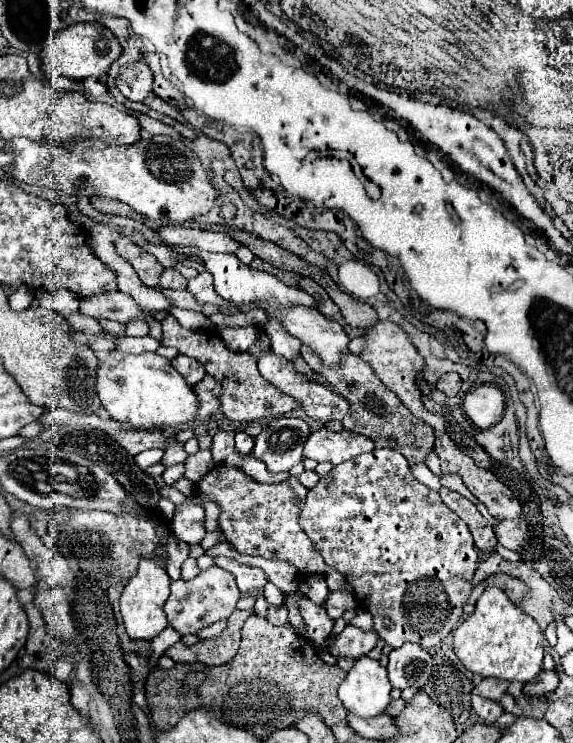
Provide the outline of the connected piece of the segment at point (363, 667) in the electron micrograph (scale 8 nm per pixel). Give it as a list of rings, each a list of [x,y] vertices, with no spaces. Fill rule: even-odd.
[[[368,656],[356,660],[338,688],[338,698],[344,708],[360,718],[374,718],[390,704],[390,680],[386,668]]]

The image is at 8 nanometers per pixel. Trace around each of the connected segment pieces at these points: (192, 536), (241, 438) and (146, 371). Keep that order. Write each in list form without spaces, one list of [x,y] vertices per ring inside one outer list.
[[[186,502],[184,506],[186,508],[180,510],[178,514],[174,514],[172,520],[170,520],[172,532],[176,534],[178,540],[182,540],[186,544],[200,544],[200,540],[206,534],[206,528],[204,528],[204,508],[196,506],[192,502]]]
[[[236,432],[236,450],[240,454],[248,454],[254,448],[254,438],[248,436],[246,432]]]
[[[110,350],[108,358],[98,366],[98,396],[110,418],[132,426],[134,430],[178,430],[182,424],[196,420],[200,402],[194,388],[186,384],[180,372],[176,372],[170,360],[156,352],[126,354]]]

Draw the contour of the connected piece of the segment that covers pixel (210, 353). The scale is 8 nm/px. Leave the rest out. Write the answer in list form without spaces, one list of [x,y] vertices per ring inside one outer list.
[[[166,316],[162,322],[162,330],[164,330],[164,340],[162,340],[164,346],[174,346],[174,348],[178,348],[180,354],[196,358],[198,362],[204,364],[206,372],[222,384],[220,406],[222,406],[222,412],[230,420],[252,422],[258,418],[268,418],[270,414],[282,416],[286,412],[298,408],[298,402],[294,398],[282,394],[268,380],[262,378],[262,374],[258,372],[258,366],[256,366],[256,356],[252,356],[250,352],[232,352],[214,328],[188,330],[188,328],[180,326],[180,322],[174,316]]]

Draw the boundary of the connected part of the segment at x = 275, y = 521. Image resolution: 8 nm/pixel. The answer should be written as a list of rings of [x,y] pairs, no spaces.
[[[222,466],[222,478],[218,478],[218,470],[220,468],[212,470],[198,484],[198,496],[202,500],[214,500],[222,508],[222,514],[218,518],[220,530],[226,540],[232,542],[236,550],[240,550],[240,554],[260,556],[268,560],[286,560],[300,572],[300,576],[324,576],[330,592],[344,588],[344,576],[338,570],[326,566],[326,562],[314,550],[310,538],[302,532],[298,524],[298,516],[308,494],[308,488],[304,488],[298,478],[292,476],[284,482],[260,484],[232,466]]]

